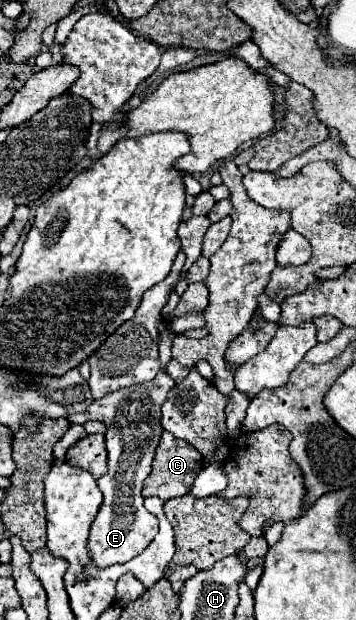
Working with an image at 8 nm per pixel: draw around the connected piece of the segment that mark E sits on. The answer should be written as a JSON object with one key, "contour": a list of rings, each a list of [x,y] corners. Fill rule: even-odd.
{"contour":[[[162,371],[146,385],[132,385],[108,393],[102,399],[96,399],[84,413],[68,417],[70,423],[86,423],[96,419],[106,423],[108,427],[108,473],[98,479],[98,487],[104,493],[104,501],[90,527],[88,537],[88,555],[100,569],[106,569],[116,563],[126,563],[128,559],[140,555],[158,533],[156,515],[144,509],[144,497],[140,491],[144,479],[152,469],[152,459],[164,433],[160,425],[160,407],[164,405],[166,393],[172,385],[174,379]]]}

